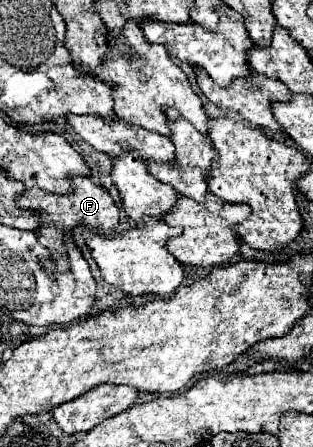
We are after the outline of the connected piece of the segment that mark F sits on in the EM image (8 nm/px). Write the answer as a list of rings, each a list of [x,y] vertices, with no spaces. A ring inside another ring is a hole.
[[[73,177],[73,193],[71,195],[55,195],[43,189],[25,189],[25,193],[17,199],[21,209],[37,209],[41,213],[41,229],[37,231],[39,243],[51,251],[51,257],[57,269],[69,271],[69,257],[65,249],[65,241],[73,239],[73,229],[83,227],[97,235],[111,235],[119,225],[119,207],[105,191],[105,187],[97,185],[89,177]]]

